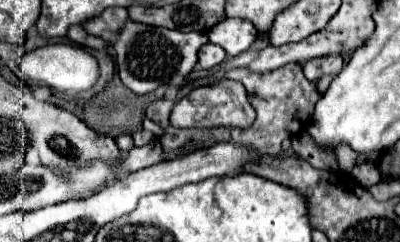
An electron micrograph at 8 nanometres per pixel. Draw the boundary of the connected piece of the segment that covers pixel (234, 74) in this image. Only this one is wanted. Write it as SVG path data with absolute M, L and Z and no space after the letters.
M286 64L278 70L272 70L270 74L254 74L246 68L234 68L226 72L226 78L244 84L248 100L258 114L256 122L250 128L240 132L230 132L230 142L242 144L250 150L258 150L260 154L270 154L270 156L276 156L280 152L280 144L284 138L298 134L302 128L310 124L310 114L314 110L314 104L322 96L316 90L316 82L306 80L302 66L298 64Z

